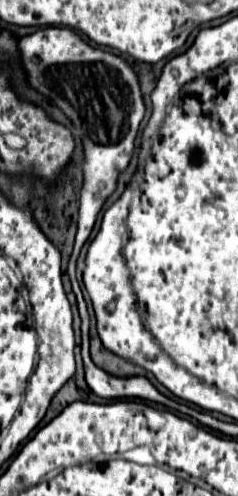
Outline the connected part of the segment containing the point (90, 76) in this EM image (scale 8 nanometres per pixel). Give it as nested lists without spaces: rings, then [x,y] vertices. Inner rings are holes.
[[[49,26],[45,30],[39,30],[31,36],[21,38],[19,50],[21,50],[23,68],[27,72],[29,84],[37,92],[51,96],[51,100],[71,118],[75,132],[83,134],[81,140],[83,140],[83,150],[85,150],[85,162],[83,162],[85,184],[83,184],[83,190],[80,193],[79,224],[77,224],[75,243],[68,262],[67,274],[71,281],[72,291],[76,296],[81,318],[81,356],[85,381],[99,398],[107,398],[107,400],[141,398],[141,400],[163,404],[163,406],[167,406],[179,414],[191,416],[199,422],[201,410],[195,410],[187,404],[181,404],[181,402],[175,402],[175,400],[163,396],[161,392],[157,392],[157,388],[145,376],[119,378],[119,376],[113,376],[113,374],[109,374],[109,372],[105,372],[93,364],[90,356],[90,316],[76,277],[77,259],[83,244],[91,236],[97,214],[101,212],[105,200],[115,192],[119,174],[129,166],[131,156],[133,156],[135,140],[139,134],[139,124],[145,116],[145,102],[143,102],[141,88],[139,88],[139,78],[127,60],[123,60],[121,56],[111,54],[107,50],[89,46],[71,28]]]

